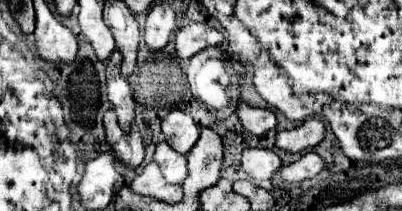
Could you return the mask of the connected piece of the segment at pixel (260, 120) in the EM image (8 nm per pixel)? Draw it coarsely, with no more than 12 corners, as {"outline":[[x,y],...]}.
{"outline":[[239,102],[243,126],[255,136],[275,130],[277,118],[271,110]]}

